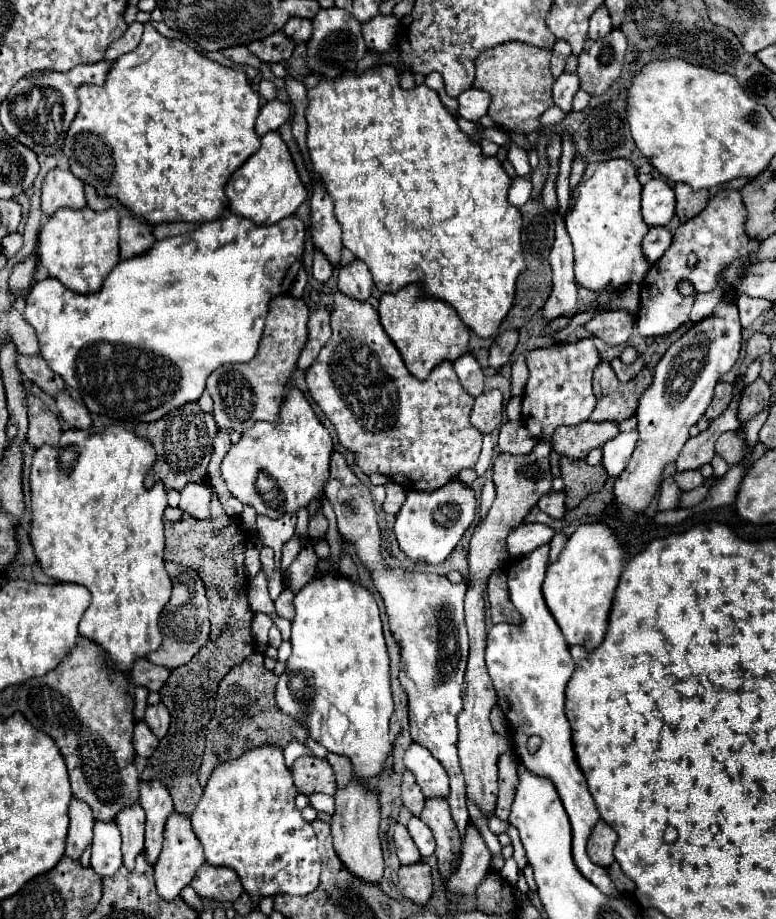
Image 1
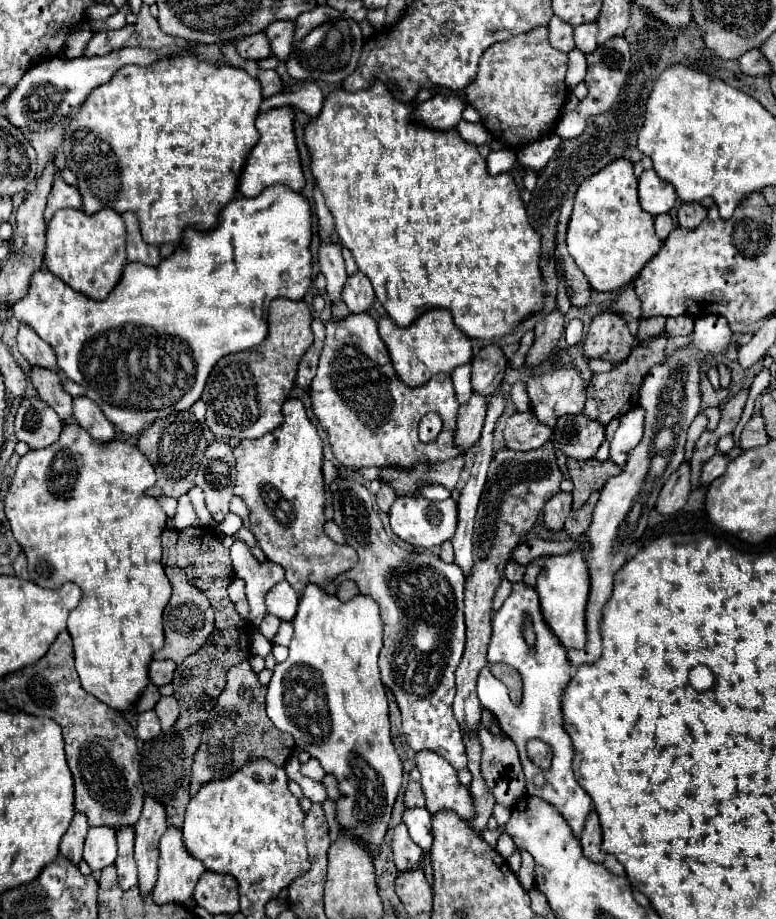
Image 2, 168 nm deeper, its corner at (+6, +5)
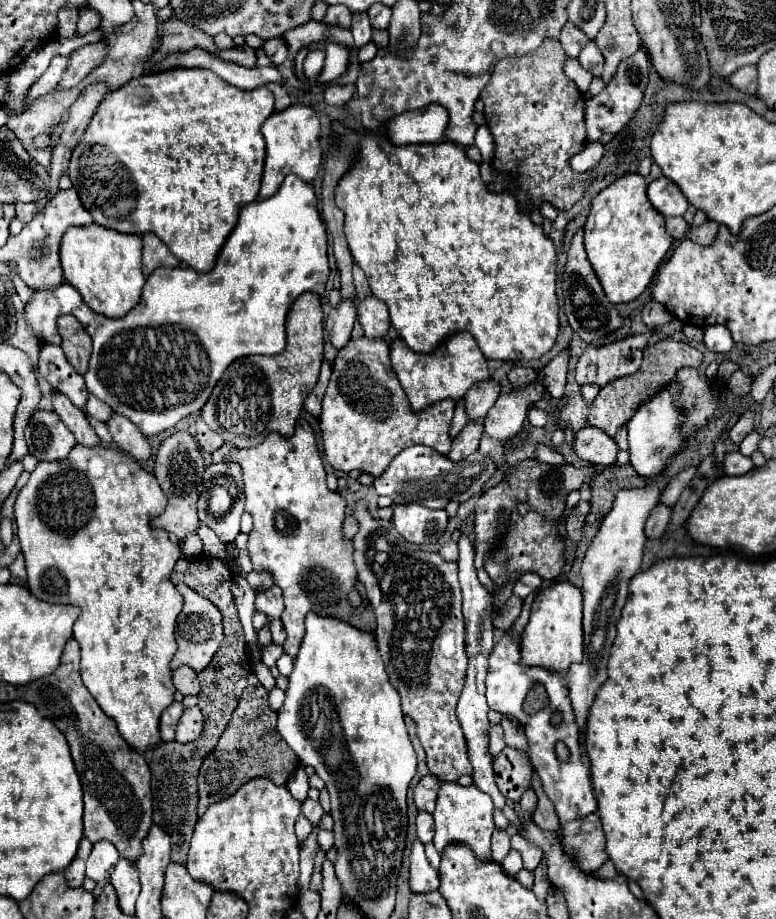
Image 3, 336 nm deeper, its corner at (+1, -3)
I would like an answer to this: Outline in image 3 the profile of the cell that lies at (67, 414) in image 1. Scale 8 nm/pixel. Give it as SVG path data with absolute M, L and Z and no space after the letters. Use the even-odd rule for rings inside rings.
M114 414L104 424L110 430L114 444L120 450L128 452L136 460L148 460L152 456L146 436L142 436L142 432L132 422L128 422L128 418L124 418L120 414Z

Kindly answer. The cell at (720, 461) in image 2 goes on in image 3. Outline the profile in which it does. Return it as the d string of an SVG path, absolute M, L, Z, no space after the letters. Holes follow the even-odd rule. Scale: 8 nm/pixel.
M732 450L724 456L724 474L726 476L742 476L746 474L750 468L754 468L752 460L744 454L740 454L738 450Z

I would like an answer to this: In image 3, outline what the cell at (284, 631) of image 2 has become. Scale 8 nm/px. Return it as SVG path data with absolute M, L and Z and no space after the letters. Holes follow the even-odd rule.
M258 644L258 650L260 650L260 656L262 656L262 662L268 664L268 666L276 664L276 660L284 654L284 648L278 646L278 644L268 644L268 646Z

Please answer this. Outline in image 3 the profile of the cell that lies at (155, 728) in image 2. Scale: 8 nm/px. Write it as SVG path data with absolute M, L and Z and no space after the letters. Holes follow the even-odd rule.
M174 702L172 706L168 706L162 712L162 718L160 718L160 740L162 742L172 742L174 740L174 730L176 730L178 718L182 716L182 710L184 710L184 706L180 702Z

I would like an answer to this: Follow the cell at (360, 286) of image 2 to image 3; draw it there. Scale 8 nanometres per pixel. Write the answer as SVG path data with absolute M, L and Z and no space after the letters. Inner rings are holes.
M374 294L358 302L358 320L368 338L382 338L390 326L388 310Z

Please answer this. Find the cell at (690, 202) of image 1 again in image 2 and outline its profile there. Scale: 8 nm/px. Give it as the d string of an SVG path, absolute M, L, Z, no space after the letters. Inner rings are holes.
M689 202L689 204L683 204L679 208L679 214L677 214L677 224L681 228L687 228L687 230L695 230L703 220L705 220L705 208L697 202Z

